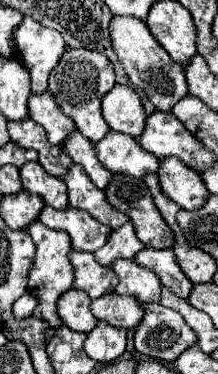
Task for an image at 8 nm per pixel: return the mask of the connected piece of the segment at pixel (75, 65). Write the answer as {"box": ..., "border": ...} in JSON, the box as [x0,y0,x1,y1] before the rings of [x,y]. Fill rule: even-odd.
{"box":[49,49,115,143],"border":[[[65,49],[65,55],[49,73],[49,91],[63,109],[63,113],[75,121],[77,129],[93,143],[101,141],[109,131],[103,115],[101,115],[101,99],[115,85],[115,73],[111,61],[99,51],[89,49]]]}

